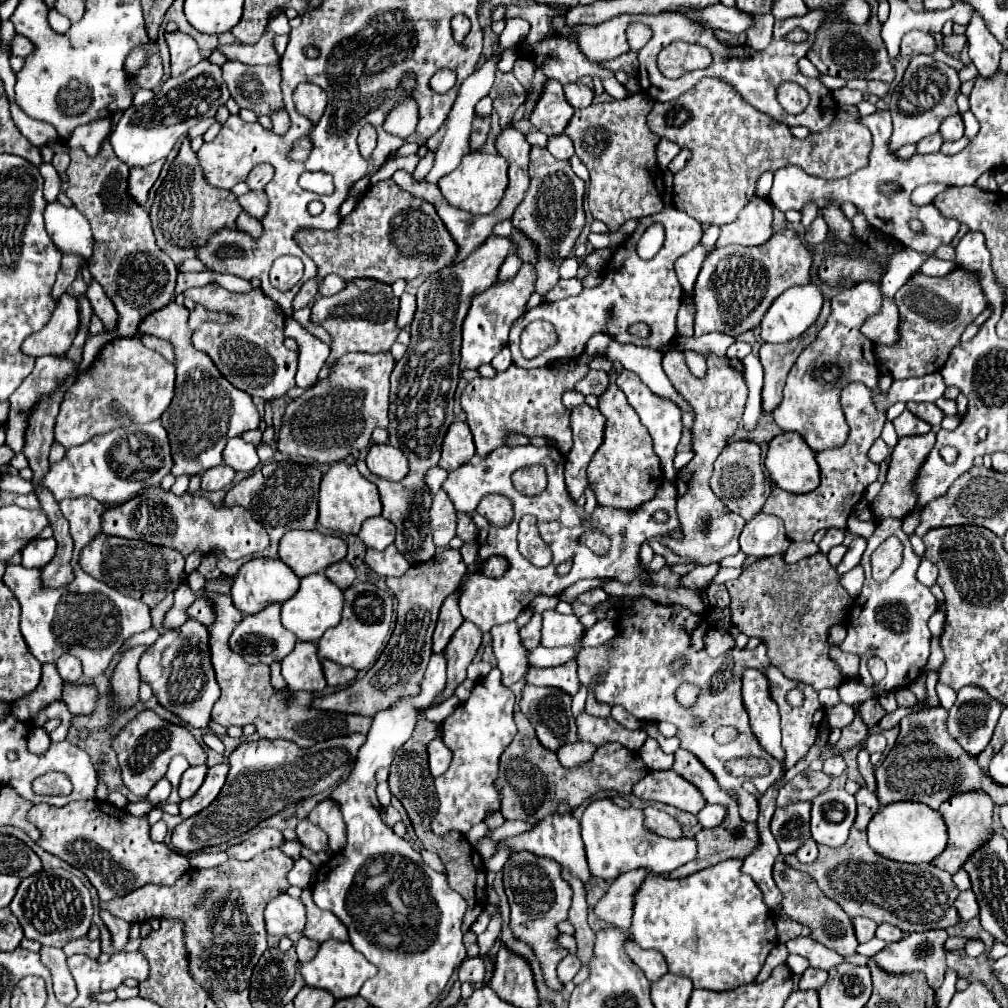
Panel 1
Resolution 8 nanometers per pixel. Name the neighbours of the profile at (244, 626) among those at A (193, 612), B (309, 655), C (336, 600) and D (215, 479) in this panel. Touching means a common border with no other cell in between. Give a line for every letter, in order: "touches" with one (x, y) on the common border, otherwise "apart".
A: apart
B: touches (288, 653)
C: touches (284, 626)
D: apart

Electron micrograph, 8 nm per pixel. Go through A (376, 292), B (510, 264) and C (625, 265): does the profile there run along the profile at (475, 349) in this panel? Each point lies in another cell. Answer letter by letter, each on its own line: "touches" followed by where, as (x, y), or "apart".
A: apart
B: touches (512, 276)
C: touches (512, 326)

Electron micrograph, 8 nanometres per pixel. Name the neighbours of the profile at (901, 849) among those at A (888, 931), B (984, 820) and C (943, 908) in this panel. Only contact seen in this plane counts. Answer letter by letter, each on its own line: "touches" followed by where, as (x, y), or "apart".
A: apart
B: touches (947, 835)
C: touches (891, 859)

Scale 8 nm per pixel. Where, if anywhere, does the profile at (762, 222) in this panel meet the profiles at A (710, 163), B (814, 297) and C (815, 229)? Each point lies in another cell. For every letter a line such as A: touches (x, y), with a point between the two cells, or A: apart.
A: touches (738, 212)
B: apart
C: apart

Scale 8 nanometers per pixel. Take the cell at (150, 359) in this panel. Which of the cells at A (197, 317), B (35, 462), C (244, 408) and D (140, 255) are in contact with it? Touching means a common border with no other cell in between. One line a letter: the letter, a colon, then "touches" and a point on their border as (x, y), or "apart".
A: apart
B: touches (57, 415)
C: touches (173, 390)
D: touches (126, 336)

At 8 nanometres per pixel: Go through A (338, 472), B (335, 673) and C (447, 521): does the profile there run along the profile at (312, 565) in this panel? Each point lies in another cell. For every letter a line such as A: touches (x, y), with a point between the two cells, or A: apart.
A: touches (335, 533)
B: apart
C: apart

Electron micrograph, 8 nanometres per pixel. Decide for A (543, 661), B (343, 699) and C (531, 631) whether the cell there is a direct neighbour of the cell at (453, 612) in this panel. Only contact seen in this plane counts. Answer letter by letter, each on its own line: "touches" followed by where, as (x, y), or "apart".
A: apart
B: touches (437, 618)
C: apart

